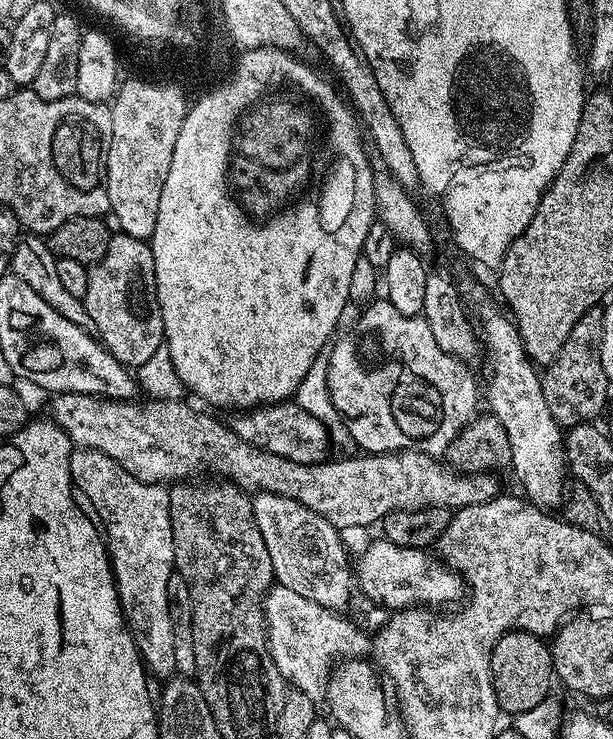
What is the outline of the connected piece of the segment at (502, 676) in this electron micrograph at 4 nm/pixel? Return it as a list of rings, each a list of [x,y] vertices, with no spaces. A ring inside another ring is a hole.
[[[513,630],[504,633],[492,648],[492,686],[501,713],[519,714],[534,710],[549,699],[548,687],[554,684],[552,654],[549,645],[534,632]]]

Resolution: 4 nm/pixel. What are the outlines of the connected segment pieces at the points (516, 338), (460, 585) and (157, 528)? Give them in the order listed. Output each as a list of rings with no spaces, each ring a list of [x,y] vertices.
[[[463,285],[462,299],[474,313],[475,319],[481,320],[478,332],[486,356],[488,352],[488,364],[492,367],[492,373],[488,376],[488,404],[492,407],[489,408],[491,415],[502,422],[510,438],[510,468],[516,471],[517,482],[528,491],[526,496],[531,503],[545,510],[559,509],[564,503],[566,491],[566,436],[562,425],[554,418],[554,414],[550,414],[550,406],[546,406],[540,385],[541,373],[524,353],[524,343],[520,340],[520,331],[515,323],[492,305],[492,296],[482,285]]]
[[[377,538],[373,544],[364,548],[364,553],[354,560],[354,584],[360,592],[372,604],[381,604],[387,610],[399,610],[401,608],[415,608],[423,606],[429,610],[443,609],[443,604],[459,605],[466,596],[466,585],[464,579],[458,572],[453,572],[443,560],[435,555],[427,556],[429,553],[423,548],[407,548],[398,546],[394,542]]]
[[[76,448],[73,451],[70,458],[70,474],[79,495],[84,495],[92,503],[91,511],[98,517],[106,533],[106,552],[112,562],[112,575],[116,578],[116,593],[120,595],[120,607],[124,609],[128,630],[134,638],[145,669],[153,677],[171,677],[176,672],[174,630],[170,627],[170,610],[166,606],[166,586],[174,575],[174,534],[170,522],[168,488],[160,482],[140,479],[133,472],[121,468],[106,454],[93,448]]]

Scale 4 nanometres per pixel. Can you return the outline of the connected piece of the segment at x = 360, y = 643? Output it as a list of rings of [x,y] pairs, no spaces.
[[[273,587],[263,609],[268,653],[274,666],[278,666],[282,678],[289,685],[302,682],[308,674],[312,674],[312,668],[320,670],[320,664],[312,664],[312,658],[324,658],[324,662],[328,660],[326,679],[331,681],[338,662],[355,661],[369,655],[369,633],[366,634],[358,625],[351,624],[339,611],[318,606],[302,598],[302,594],[294,594],[294,590]]]

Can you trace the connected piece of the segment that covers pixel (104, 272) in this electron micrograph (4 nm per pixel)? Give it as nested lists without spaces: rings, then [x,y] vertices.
[[[116,234],[111,237],[106,254],[96,264],[91,265],[86,294],[83,299],[86,314],[90,314],[92,328],[101,344],[118,362],[135,370],[142,362],[148,361],[164,343],[164,323],[162,310],[156,293],[156,275],[154,274],[154,254],[152,245],[147,240],[139,240],[133,236]]]

